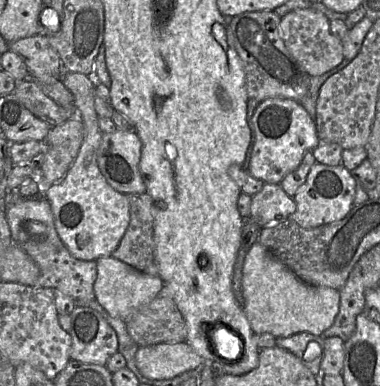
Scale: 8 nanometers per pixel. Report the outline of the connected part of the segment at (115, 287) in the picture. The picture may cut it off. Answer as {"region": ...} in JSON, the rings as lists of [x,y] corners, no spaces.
{"region":[[[107,256],[96,260],[97,278],[94,293],[98,303],[113,317],[126,322],[135,312],[149,304],[162,290],[160,277],[150,276],[130,265]]]}

